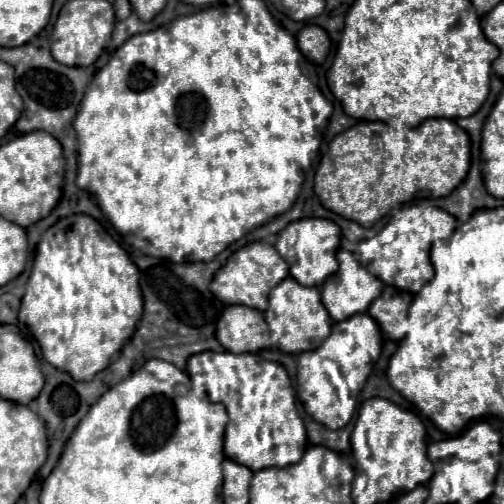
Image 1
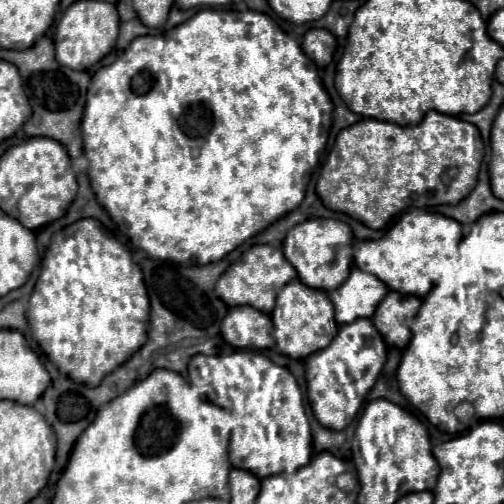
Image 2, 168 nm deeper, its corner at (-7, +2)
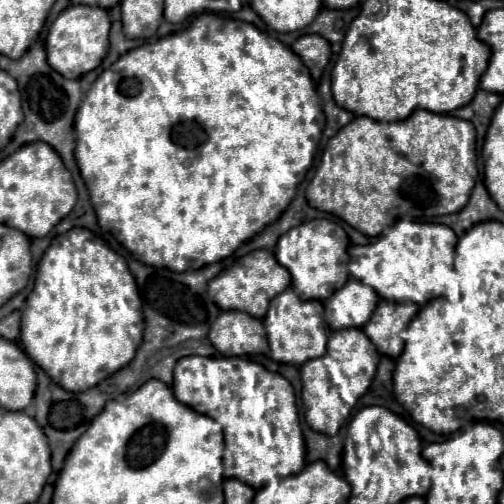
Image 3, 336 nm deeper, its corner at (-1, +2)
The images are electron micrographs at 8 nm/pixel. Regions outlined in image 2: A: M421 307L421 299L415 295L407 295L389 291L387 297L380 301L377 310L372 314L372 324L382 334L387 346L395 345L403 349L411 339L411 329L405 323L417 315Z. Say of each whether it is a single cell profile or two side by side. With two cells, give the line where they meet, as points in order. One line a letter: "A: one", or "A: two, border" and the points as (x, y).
A: one

